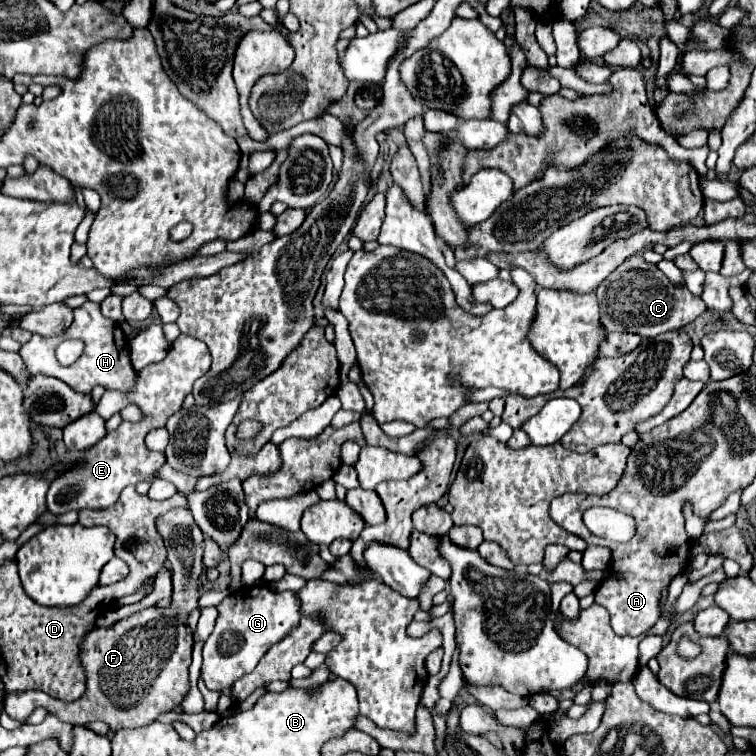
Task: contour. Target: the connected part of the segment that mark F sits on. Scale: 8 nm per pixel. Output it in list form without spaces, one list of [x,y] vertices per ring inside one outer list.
[[[173,508],[155,522],[157,532],[161,532],[165,544],[169,546],[169,560],[173,570],[173,604],[171,608],[145,608],[131,614],[129,620],[119,620],[113,626],[93,628],[85,634],[79,656],[81,666],[87,676],[87,690],[75,702],[59,702],[47,694],[33,692],[5,692],[3,708],[17,720],[27,722],[37,706],[45,706],[61,722],[83,726],[93,720],[103,720],[111,730],[147,726],[157,720],[159,714],[173,710],[189,690],[189,664],[193,650],[193,632],[187,624],[187,612],[197,608],[199,586],[197,578],[201,574],[201,554],[203,554],[203,532],[195,528],[191,512],[187,508]]]

